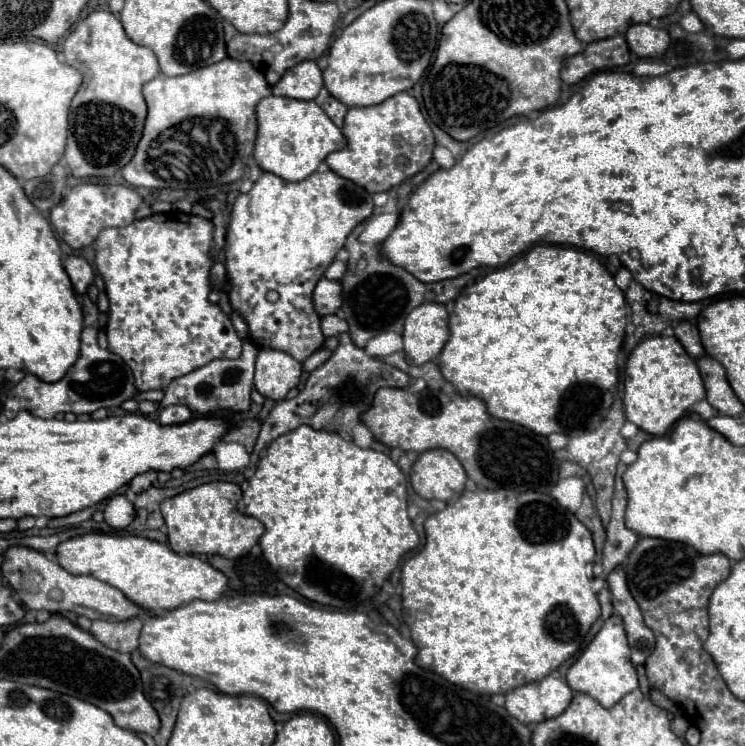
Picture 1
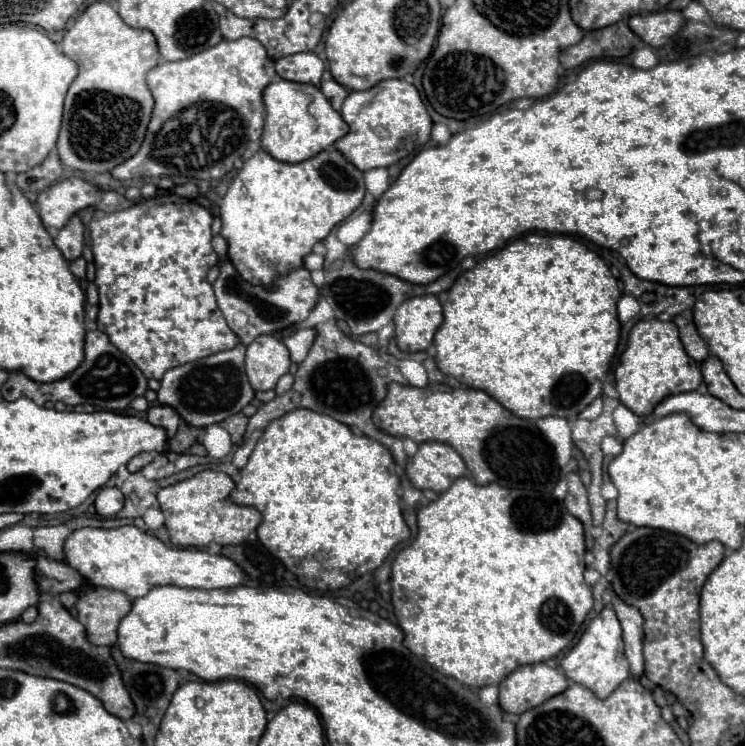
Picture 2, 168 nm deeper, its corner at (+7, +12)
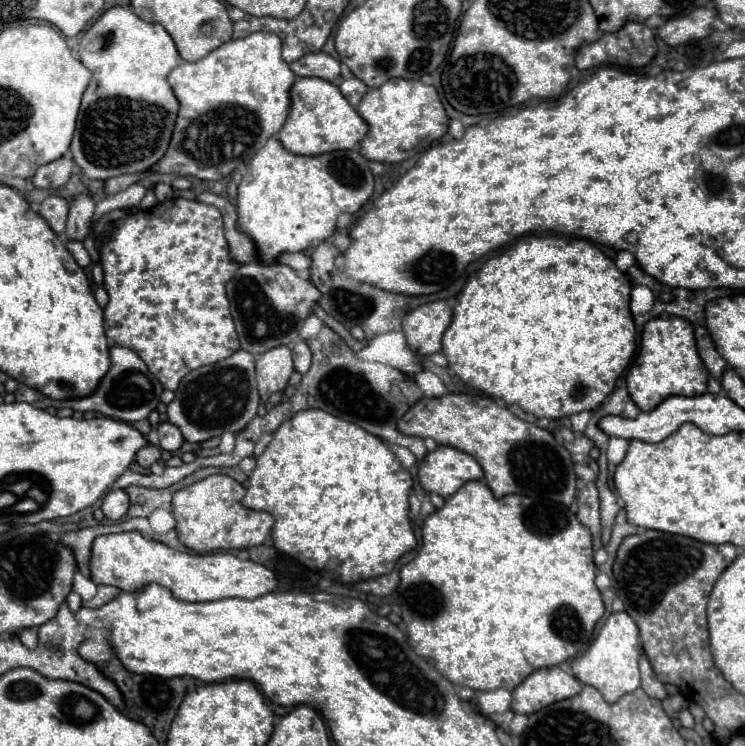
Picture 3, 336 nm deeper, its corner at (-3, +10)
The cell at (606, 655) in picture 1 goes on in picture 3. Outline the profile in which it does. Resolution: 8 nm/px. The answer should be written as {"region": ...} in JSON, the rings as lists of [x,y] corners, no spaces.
{"region":[[[616,612],[610,614],[610,618],[604,622],[592,646],[572,662],[572,670],[582,684],[594,686],[596,690],[600,690],[600,694],[608,704],[614,704],[624,694],[630,694],[636,688],[640,688],[640,670],[638,670],[640,654],[642,648],[636,622],[626,612]]]}

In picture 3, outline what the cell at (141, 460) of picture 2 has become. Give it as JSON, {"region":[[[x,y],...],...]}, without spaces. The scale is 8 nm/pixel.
{"region":[[[152,444],[140,448],[138,454],[136,454],[136,462],[138,462],[142,468],[150,468],[154,462],[158,462],[158,458],[160,458],[160,448],[156,448],[156,446],[152,446]]]}

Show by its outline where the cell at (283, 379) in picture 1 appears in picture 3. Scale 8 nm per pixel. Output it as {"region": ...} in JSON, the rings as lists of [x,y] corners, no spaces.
{"region":[[[276,346],[258,356],[256,380],[260,390],[260,408],[264,408],[270,394],[286,388],[292,372],[294,372],[292,350],[288,346]]]}

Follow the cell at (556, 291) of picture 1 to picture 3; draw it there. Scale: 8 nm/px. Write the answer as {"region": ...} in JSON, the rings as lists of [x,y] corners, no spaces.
{"region":[[[527,234],[517,239],[502,254],[492,256],[480,268],[480,272],[466,282],[466,286],[458,294],[452,324],[444,332],[442,352],[448,358],[450,370],[454,370],[456,376],[464,384],[468,384],[468,386],[492,396],[492,398],[498,398],[498,400],[502,400],[506,404],[518,404],[524,412],[534,414],[536,418],[556,420],[556,418],[564,418],[564,416],[570,416],[570,414],[584,412],[584,410],[594,410],[614,390],[618,376],[627,371],[638,348],[636,344],[636,327],[634,320],[632,320],[632,314],[630,314],[631,290],[632,285],[631,282],[628,282],[628,277],[624,276],[616,268],[616,264],[596,244],[592,244],[588,240],[582,240],[582,238],[572,238],[572,236]]]}

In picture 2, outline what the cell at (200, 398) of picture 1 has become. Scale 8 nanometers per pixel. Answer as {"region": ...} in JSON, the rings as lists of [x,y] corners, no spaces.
{"region":[[[236,344],[232,350],[216,352],[208,358],[170,368],[162,378],[158,402],[172,406],[192,426],[218,424],[224,418],[240,412],[254,398],[254,390],[244,374],[244,354],[246,346]]]}

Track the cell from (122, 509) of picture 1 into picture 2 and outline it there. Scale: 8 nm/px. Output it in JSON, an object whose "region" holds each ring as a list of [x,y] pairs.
{"region":[[[104,486],[98,492],[94,506],[100,516],[116,516],[124,508],[124,494],[118,488]]]}

